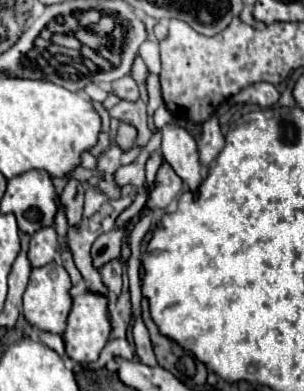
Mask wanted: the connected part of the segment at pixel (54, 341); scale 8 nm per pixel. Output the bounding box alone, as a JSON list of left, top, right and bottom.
[39,333,65,357]

